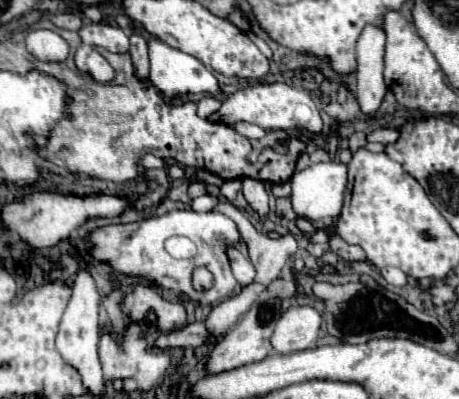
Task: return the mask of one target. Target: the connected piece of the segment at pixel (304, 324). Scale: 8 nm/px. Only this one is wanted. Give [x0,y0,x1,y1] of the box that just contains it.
[271,307,323,355]

